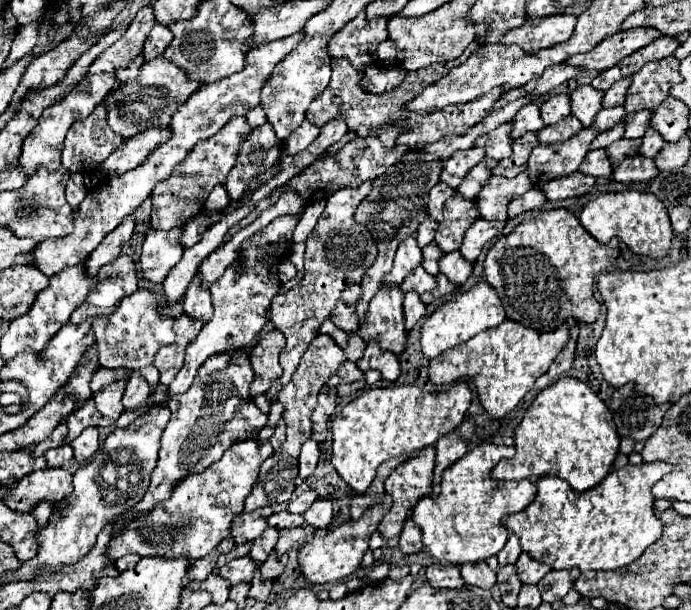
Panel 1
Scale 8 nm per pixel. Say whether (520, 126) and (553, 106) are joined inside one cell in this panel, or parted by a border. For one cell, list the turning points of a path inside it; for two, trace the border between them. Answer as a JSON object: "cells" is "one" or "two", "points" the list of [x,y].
{"cells":"two","points":[[539,104],[540,117],[542,118],[542,121],[544,122],[545,126]]}

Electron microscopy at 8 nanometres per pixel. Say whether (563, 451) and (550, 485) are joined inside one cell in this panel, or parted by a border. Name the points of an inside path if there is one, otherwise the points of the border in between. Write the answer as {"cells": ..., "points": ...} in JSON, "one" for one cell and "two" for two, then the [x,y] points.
{"cells":"two","points":[[534,481],[546,475],[556,475],[556,477],[567,481],[574,491],[582,492],[591,489]]}

